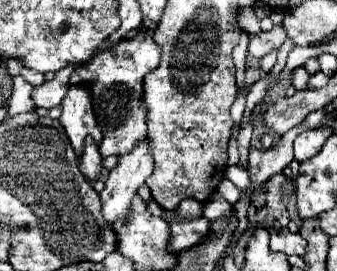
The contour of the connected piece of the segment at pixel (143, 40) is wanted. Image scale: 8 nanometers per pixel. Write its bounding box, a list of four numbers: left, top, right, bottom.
[69,22,161,156]

